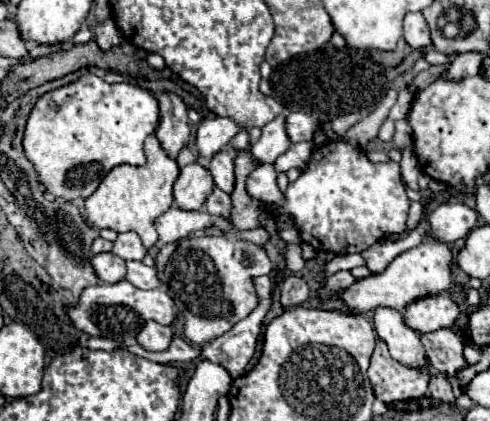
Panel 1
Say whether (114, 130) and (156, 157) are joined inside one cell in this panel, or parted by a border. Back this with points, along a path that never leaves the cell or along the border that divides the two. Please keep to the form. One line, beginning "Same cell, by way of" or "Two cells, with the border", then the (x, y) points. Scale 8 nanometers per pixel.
Two cells, with the border (82, 202), (95, 193), (99, 188), (100, 182), (113, 167), (122, 164), (144, 165), (146, 163), (144, 142), (149, 135), (155, 134)

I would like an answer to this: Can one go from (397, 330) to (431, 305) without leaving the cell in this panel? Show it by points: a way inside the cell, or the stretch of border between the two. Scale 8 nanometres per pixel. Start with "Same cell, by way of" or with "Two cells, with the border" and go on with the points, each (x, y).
Two cells, with the border (402, 312), (405, 323), (411, 329), (413, 329), (413, 331), (417, 331), (417, 333), (420, 334)

